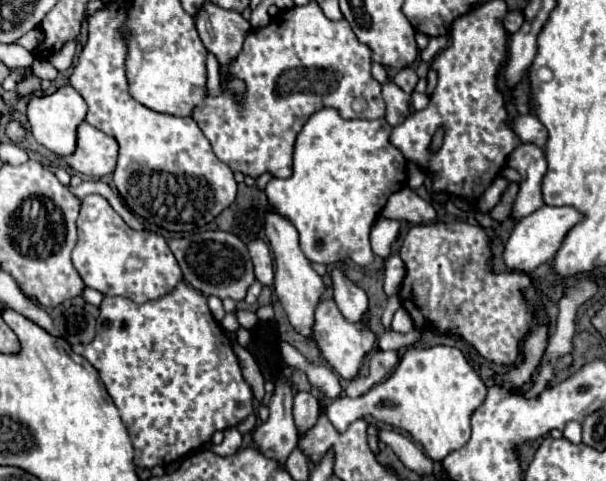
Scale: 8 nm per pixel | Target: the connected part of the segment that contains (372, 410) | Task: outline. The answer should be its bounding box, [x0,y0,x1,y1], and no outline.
[325,346,487,460]

